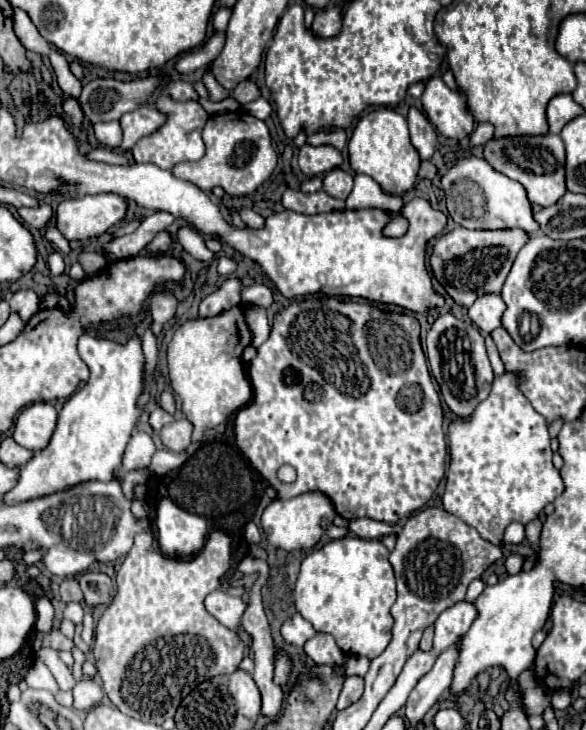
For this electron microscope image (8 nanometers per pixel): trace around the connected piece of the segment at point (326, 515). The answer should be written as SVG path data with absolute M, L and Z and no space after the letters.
M303 493L293 499L275 499L267 505L261 516L261 528L267 543L281 547L285 551L293 549L311 549L317 545L321 535L333 523L335 509L331 501L321 493Z

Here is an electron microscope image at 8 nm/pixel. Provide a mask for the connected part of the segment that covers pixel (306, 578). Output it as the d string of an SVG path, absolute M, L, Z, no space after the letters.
M347 535L329 541L301 563L295 583L297 611L323 633L333 633L345 655L379 657L391 641L393 617L389 613L397 599L395 575L389 563L389 551L379 539L359 539Z

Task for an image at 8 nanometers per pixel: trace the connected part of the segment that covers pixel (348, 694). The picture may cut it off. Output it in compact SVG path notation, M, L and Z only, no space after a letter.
M347 677L345 685L343 685L343 693L339 695L339 703L337 709L347 709L349 705L353 705L355 701L359 701L363 695L363 679L361 677Z

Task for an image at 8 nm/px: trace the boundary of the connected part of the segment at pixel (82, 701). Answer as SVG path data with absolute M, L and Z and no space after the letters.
M83 677L83 679L73 687L73 695L75 695L73 707L75 707L77 711L87 711L87 709L91 709L91 705L97 705L97 703L103 699L105 691L103 691L103 687L99 685L99 681L95 681L95 679L91 679L91 677Z

